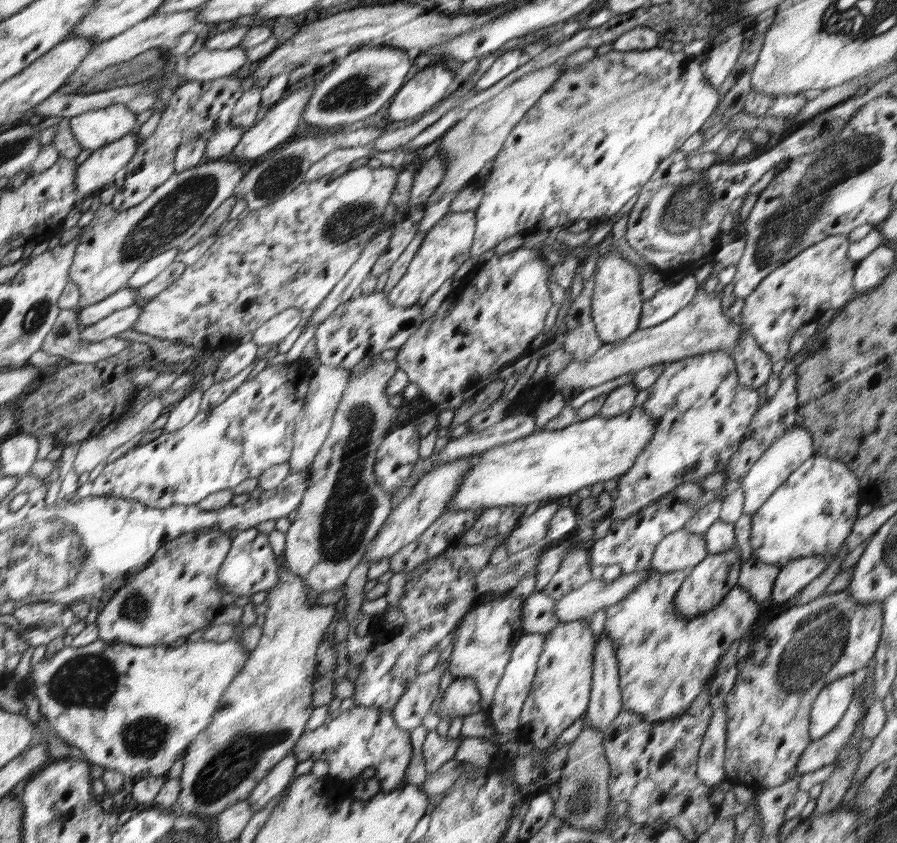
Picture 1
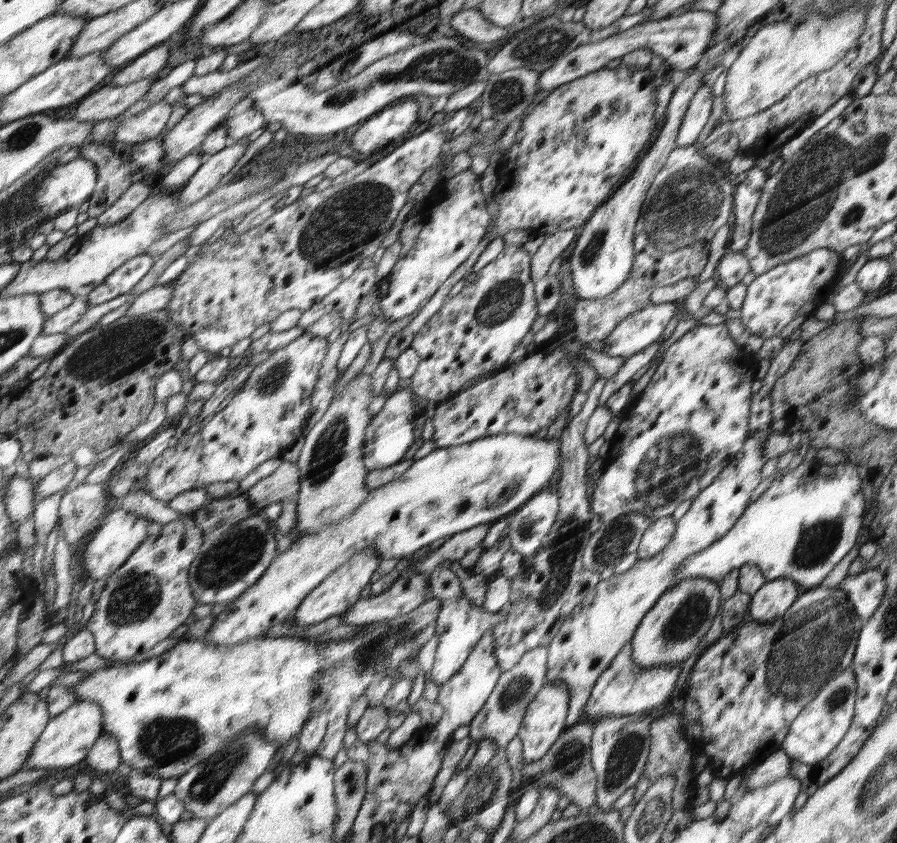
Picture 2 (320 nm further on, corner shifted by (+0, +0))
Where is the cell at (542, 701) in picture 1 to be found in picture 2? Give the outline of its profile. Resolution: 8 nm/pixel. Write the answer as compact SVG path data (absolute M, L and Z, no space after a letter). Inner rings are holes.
M561 682L545 683L538 691L535 699L528 705L517 734L523 744L523 762L541 760L556 744L564 732L566 712L569 712L569 700L569 686Z

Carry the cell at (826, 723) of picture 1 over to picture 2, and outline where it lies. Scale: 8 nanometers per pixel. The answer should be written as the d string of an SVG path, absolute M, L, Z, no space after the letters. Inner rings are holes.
M844 670L818 690L816 696L796 715L780 750L794 758L797 764L802 762L817 767L845 738L854 716L856 697L857 681L854 672Z

